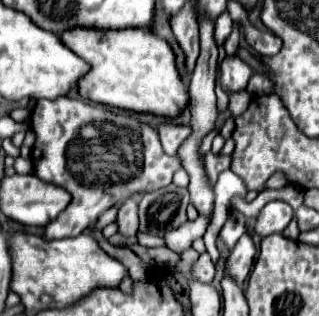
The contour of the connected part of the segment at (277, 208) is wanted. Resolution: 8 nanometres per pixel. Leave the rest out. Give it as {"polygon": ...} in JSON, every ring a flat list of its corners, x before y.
{"polygon":[[274,200,274,202,268,202,262,210,260,210,260,216,256,220,256,226,254,226,254,232,258,236,270,236,270,234,276,234,276,232,282,232,290,220,294,216,294,210,290,208,290,204,286,202,280,202,280,200]]}

